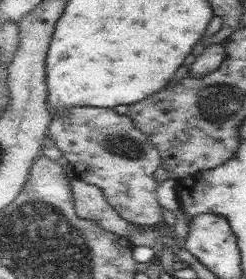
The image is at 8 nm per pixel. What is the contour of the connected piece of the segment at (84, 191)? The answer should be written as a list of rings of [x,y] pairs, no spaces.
[[[77,177],[70,183],[76,213],[79,217],[98,222],[103,229],[131,239],[137,224],[123,219],[107,201],[99,187]]]

